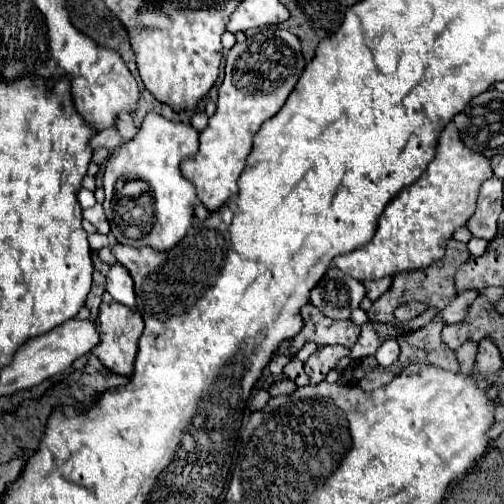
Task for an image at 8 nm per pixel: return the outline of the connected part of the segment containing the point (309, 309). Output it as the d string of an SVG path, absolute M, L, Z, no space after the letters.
M312 303L302 307L304 327L294 337L284 341L278 347L278 355L294 357L306 343L318 343L318 345L344 345L352 347L358 341L360 325L354 325L354 321L334 321L330 317L324 317Z

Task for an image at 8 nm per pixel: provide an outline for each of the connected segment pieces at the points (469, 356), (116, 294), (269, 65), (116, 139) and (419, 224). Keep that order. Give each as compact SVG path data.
M468 341L456 349L456 357L460 361L460 373L464 373L466 377L472 377L476 371L476 349L478 343L474 341Z
M114 263L106 275L106 291L122 305L136 309L136 295L134 295L134 283L126 267L120 263Z
M264 27L228 51L226 77L218 91L218 109L210 117L208 127L200 133L198 153L184 159L180 167L208 211L220 209L230 195L238 193L238 177L244 171L254 133L280 111L300 79L304 65L306 61L300 53L298 37L280 27Z
M112 127L112 129L102 129L100 133L96 133L96 135L92 137L90 145L92 145L94 149L106 147L108 151L112 151L112 149L116 149L116 147L122 145L122 137L120 137L120 133L118 133L116 127Z
M448 123L440 135L434 161L416 183L402 189L396 199L386 205L374 239L352 253L338 255L334 265L358 281L382 279L386 275L394 277L402 271L432 265L442 259L446 243L452 239L454 231L466 225L466 221L474 215L480 185L492 175L490 159L470 151L460 141L458 129Z

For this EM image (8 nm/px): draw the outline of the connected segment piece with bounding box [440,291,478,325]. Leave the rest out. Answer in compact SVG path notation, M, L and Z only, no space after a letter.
M462 291L456 295L456 299L446 305L442 309L442 325L450 325L450 323L460 323L466 313L468 313L468 307L474 303L474 299L478 297L478 291Z

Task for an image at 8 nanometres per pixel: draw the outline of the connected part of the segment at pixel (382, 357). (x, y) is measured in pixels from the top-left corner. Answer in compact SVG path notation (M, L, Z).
M384 339L382 347L376 351L374 357L380 367L388 367L398 359L398 355L400 355L400 347L398 347L396 339Z

